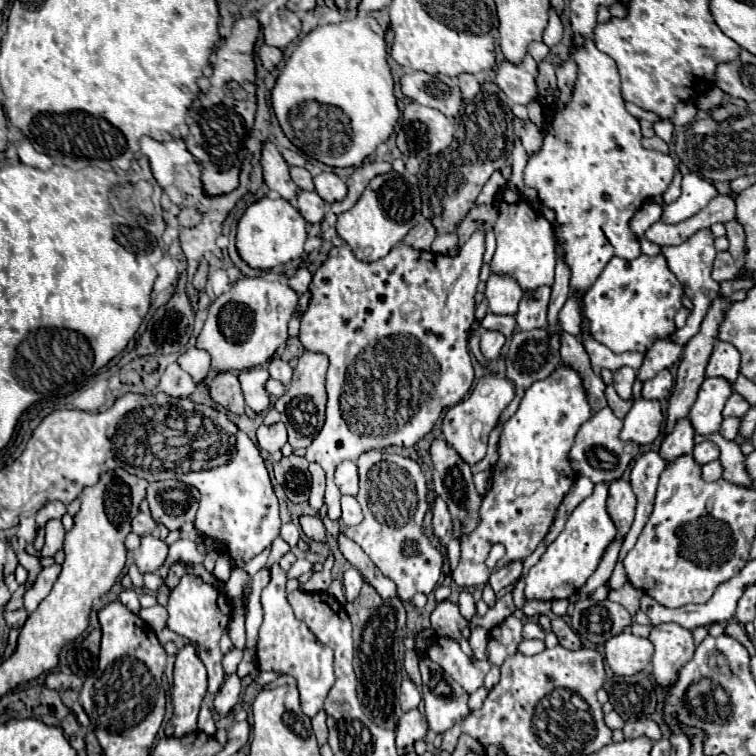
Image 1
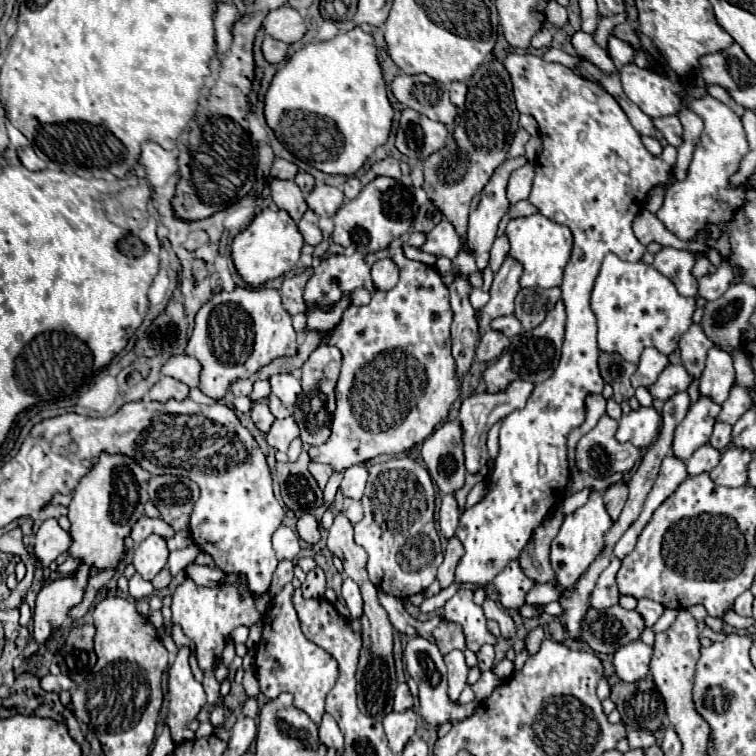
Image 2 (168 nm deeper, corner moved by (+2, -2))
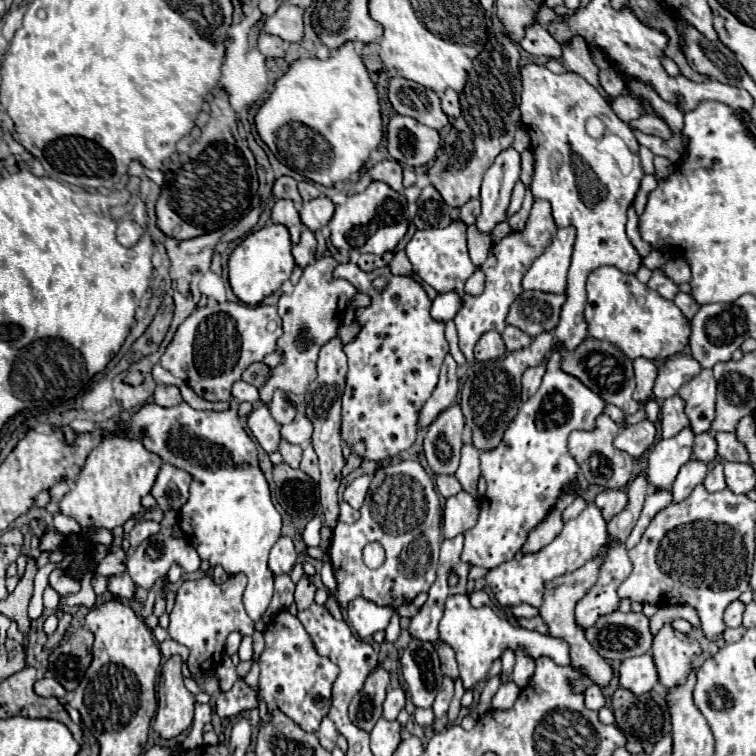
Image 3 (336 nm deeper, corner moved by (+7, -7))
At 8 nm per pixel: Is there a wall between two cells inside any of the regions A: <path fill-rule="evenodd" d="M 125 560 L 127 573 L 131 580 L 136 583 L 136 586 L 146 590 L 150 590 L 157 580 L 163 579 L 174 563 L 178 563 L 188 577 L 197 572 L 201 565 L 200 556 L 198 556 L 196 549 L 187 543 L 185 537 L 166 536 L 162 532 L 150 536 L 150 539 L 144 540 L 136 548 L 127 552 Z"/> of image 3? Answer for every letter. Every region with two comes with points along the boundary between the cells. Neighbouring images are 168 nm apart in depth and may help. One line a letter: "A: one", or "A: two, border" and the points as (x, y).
A: one

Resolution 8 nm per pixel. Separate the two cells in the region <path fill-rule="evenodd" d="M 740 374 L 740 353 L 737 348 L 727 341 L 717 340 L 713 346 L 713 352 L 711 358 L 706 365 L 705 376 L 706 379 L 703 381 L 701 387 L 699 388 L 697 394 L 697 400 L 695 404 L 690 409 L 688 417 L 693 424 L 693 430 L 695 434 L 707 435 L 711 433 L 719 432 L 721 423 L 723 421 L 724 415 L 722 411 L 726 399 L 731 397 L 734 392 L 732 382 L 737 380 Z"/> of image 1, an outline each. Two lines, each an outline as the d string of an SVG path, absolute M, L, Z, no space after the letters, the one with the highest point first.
M717 340L711 358L706 365L706 377L723 377L734 382L740 374L740 353L727 341Z
M706 377L697 394L697 400L688 417L695 434L707 435L719 432L726 399L734 392L732 382L723 377Z

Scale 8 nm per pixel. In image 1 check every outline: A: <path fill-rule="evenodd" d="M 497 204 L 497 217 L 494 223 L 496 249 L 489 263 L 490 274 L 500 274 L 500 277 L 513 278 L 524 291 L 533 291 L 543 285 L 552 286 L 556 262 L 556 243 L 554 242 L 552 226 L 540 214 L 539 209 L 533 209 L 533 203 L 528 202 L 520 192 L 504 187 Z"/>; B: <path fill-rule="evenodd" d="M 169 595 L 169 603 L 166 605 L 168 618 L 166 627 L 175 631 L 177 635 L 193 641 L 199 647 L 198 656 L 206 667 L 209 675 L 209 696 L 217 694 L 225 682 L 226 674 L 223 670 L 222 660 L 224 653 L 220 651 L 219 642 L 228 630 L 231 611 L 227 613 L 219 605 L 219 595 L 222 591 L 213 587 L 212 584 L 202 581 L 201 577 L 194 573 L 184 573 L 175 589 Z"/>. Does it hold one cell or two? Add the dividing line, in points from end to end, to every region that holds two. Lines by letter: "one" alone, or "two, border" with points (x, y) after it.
A: one
B: one

